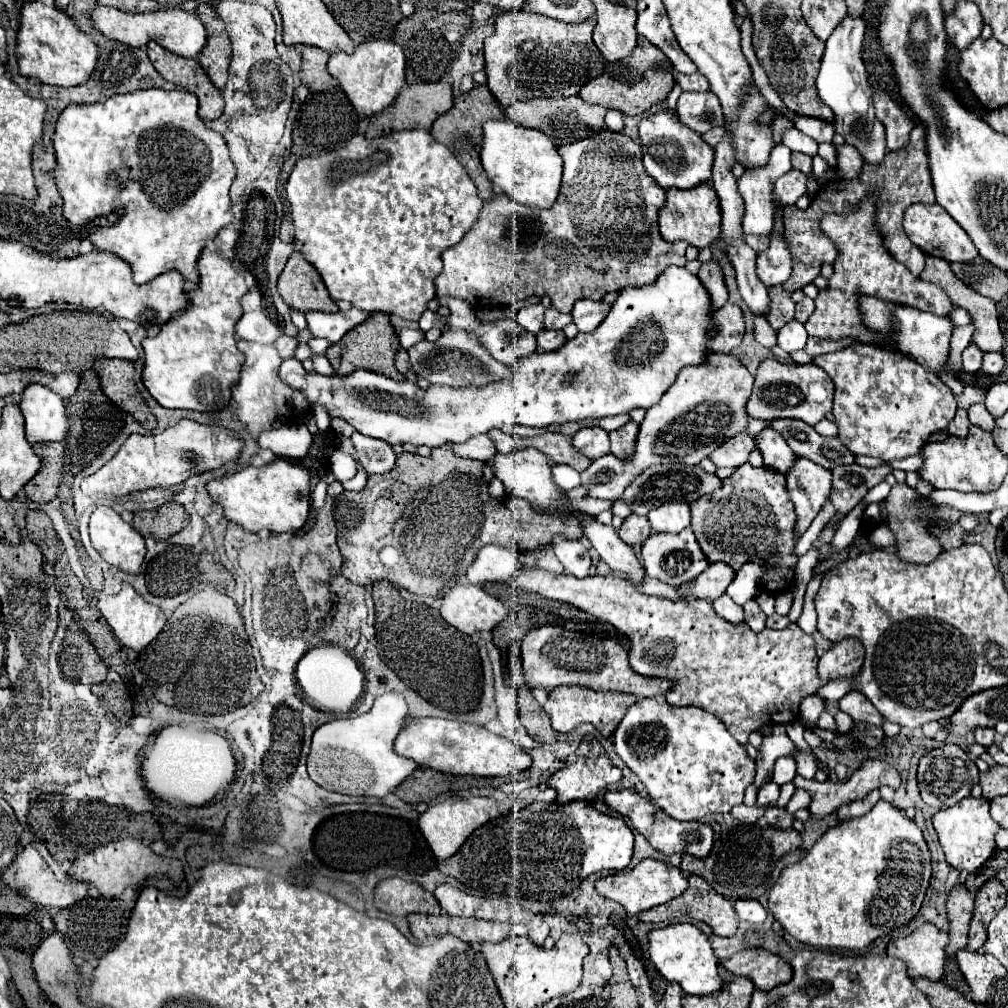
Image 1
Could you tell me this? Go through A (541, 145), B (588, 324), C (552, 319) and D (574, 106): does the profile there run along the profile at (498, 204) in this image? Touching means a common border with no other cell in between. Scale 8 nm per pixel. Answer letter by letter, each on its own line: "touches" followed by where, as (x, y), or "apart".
A: touches (558, 192)
B: touches (584, 298)
C: touches (560, 311)
D: touches (582, 139)

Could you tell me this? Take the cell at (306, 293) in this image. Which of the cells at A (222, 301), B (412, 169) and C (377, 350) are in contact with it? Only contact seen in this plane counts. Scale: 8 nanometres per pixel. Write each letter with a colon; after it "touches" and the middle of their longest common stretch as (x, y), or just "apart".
A: apart
B: touches (318, 273)
C: apart

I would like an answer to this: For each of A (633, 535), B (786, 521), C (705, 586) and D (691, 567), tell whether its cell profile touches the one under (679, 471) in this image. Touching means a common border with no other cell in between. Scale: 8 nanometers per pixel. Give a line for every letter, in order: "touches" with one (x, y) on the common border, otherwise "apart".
A: touches (639, 514)
B: touches (707, 493)
C: apart
D: apart

